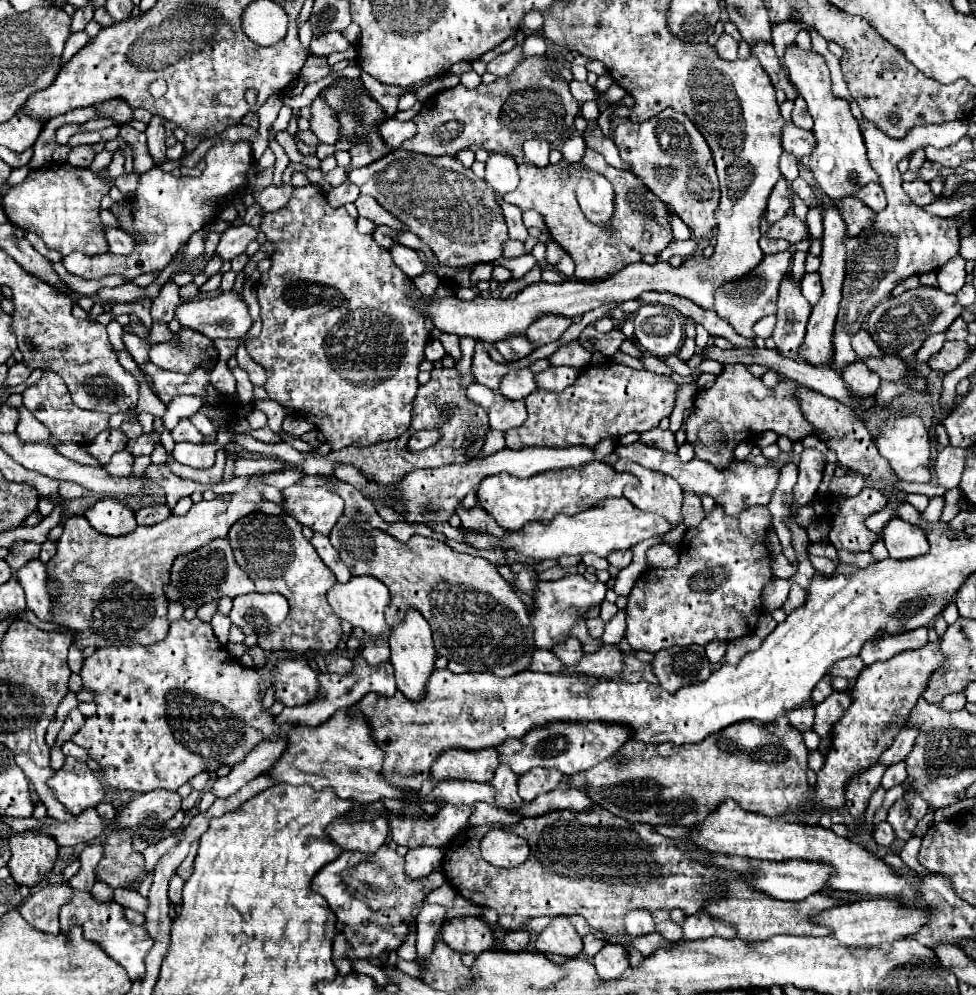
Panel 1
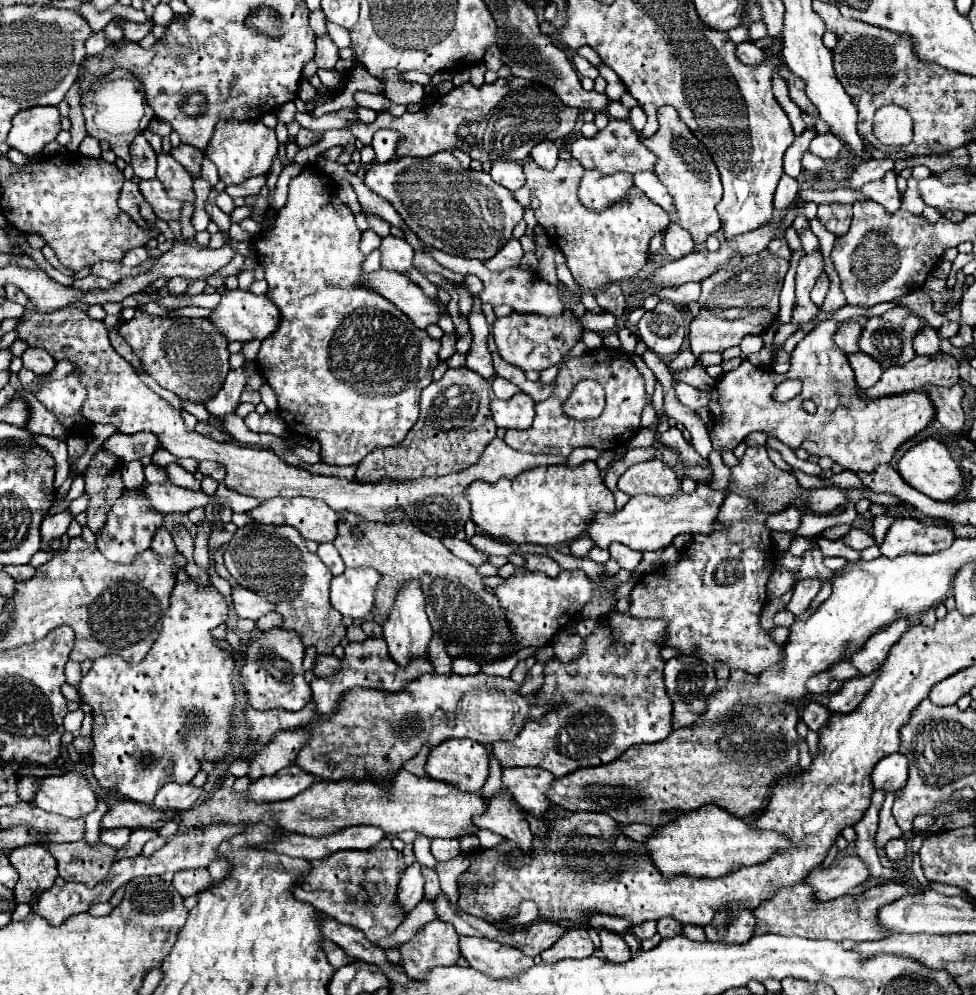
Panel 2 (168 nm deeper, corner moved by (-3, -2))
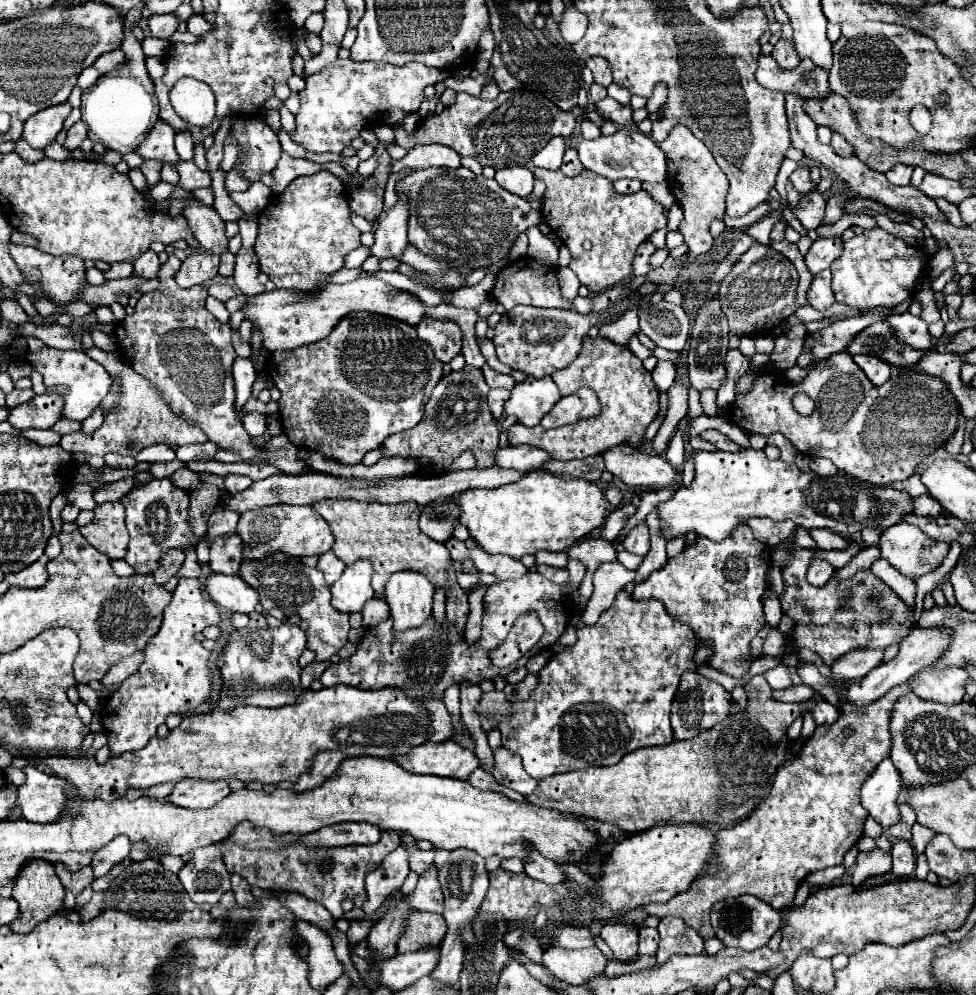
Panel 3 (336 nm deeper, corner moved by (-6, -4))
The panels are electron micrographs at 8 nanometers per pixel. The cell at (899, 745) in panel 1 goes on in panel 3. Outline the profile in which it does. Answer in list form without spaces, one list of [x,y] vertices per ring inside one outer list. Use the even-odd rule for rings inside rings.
[[[885,759],[867,777],[861,787],[861,803],[869,815],[881,823],[881,827],[891,827],[901,819],[897,797],[901,793],[901,775],[891,759]]]

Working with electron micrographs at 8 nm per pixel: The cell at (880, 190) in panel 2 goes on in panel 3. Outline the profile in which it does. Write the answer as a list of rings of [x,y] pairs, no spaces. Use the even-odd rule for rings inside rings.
[[[895,165],[891,171],[887,171],[887,179],[891,181],[891,185],[907,185],[911,179],[913,167],[907,165]]]

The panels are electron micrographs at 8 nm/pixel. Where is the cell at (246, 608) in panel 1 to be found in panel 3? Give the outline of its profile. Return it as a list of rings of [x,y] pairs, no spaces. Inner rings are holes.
[[[209,573],[209,577],[205,579],[205,589],[219,607],[231,613],[249,615],[259,605],[257,591],[249,587],[239,575]]]

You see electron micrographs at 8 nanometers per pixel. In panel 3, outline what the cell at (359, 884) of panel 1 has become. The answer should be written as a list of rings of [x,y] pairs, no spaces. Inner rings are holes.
[[[383,831],[381,839],[375,845],[353,845],[339,849],[307,849],[307,847],[289,847],[283,851],[247,851],[241,847],[223,849],[223,861],[229,873],[237,873],[251,887],[275,889],[285,893],[299,893],[311,901],[321,903],[329,909],[329,913],[339,919],[343,917],[341,903],[351,899],[355,907],[363,907],[365,903],[365,873],[375,871],[385,855],[395,851],[401,845],[401,835],[393,831]]]

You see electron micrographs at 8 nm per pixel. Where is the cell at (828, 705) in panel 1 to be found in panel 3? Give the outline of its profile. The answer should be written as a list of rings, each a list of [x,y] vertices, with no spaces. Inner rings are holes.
[[[915,629],[907,639],[901,641],[901,647],[899,647],[899,653],[895,659],[875,667],[871,673],[867,673],[867,677],[863,677],[861,681],[855,681],[849,691],[847,691],[847,703],[851,705],[857,705],[857,707],[863,707],[863,705],[869,705],[873,703],[875,699],[883,697],[891,687],[907,681],[909,677],[913,677],[919,669],[935,663],[939,659],[939,655],[945,651],[947,647],[947,639],[949,633],[947,631],[935,631],[935,629]]]

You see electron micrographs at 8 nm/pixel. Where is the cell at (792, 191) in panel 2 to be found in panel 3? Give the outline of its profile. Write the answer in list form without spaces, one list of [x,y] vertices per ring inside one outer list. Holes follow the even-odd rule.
[[[799,167],[799,169],[789,177],[789,181],[791,181],[793,189],[795,189],[799,195],[803,195],[803,193],[807,193],[807,191],[813,189],[811,177],[809,177],[809,169],[801,169],[801,167]]]

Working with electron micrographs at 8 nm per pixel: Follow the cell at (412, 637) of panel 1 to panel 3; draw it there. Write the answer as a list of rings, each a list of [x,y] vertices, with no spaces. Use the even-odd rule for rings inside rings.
[[[399,571],[387,581],[385,601],[391,607],[395,633],[417,629],[431,617],[435,587],[415,571]]]

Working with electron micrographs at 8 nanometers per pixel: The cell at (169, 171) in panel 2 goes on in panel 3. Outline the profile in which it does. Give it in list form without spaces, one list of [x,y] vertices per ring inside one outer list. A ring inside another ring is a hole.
[[[179,199],[183,203],[183,215],[199,241],[199,245],[211,253],[221,255],[227,251],[227,237],[225,237],[225,223],[217,215],[213,207],[207,207],[199,199]]]

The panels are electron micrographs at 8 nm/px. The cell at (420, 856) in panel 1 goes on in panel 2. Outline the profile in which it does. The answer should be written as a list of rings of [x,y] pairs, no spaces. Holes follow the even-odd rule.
[[[414,863],[404,871],[404,877],[398,883],[396,905],[400,911],[410,913],[424,899],[424,879],[420,871],[420,863]]]

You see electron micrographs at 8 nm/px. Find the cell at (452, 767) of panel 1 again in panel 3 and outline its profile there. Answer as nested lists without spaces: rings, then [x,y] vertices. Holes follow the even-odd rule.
[[[427,741],[411,749],[411,753],[395,757],[395,761],[417,775],[439,775],[439,777],[455,777],[469,779],[469,775],[479,767],[479,759],[473,751],[463,749],[455,741],[433,743]]]

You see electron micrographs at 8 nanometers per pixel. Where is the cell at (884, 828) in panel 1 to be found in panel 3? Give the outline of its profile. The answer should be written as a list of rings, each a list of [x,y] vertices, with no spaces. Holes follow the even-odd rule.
[[[895,841],[893,843],[893,873],[899,877],[913,877],[911,873],[915,871],[915,851],[909,845],[909,841]]]

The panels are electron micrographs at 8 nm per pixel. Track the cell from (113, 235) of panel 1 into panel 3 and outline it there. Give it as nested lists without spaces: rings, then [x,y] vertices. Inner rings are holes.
[[[151,249],[145,251],[139,259],[133,261],[133,271],[135,271],[137,275],[145,277],[145,279],[153,279],[153,277],[157,277],[155,273],[159,271],[159,267],[161,267],[161,263],[159,263],[159,259],[157,259],[157,253],[151,251]]]

